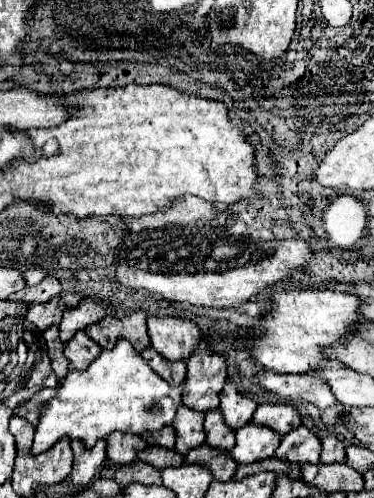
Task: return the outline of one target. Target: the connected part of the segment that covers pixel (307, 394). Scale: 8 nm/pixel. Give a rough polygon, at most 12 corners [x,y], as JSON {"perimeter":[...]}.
{"perimeter":[[261,371],[259,385],[283,399],[301,397],[321,411],[337,403],[315,375]]}

